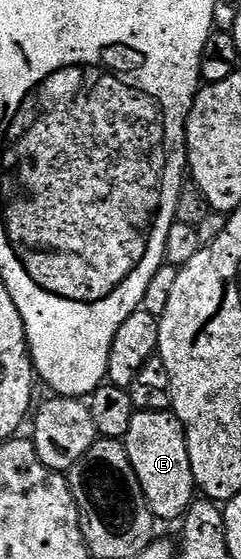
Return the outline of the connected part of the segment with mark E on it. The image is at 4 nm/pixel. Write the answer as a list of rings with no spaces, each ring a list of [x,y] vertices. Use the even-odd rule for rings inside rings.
[[[136,411],[125,437],[129,462],[156,521],[178,521],[197,496],[193,470],[189,466],[187,435],[175,413]]]

